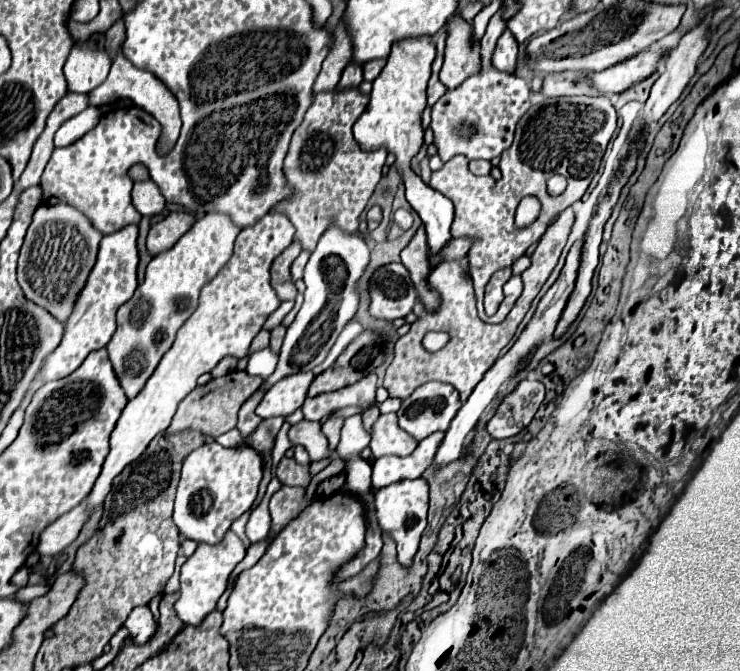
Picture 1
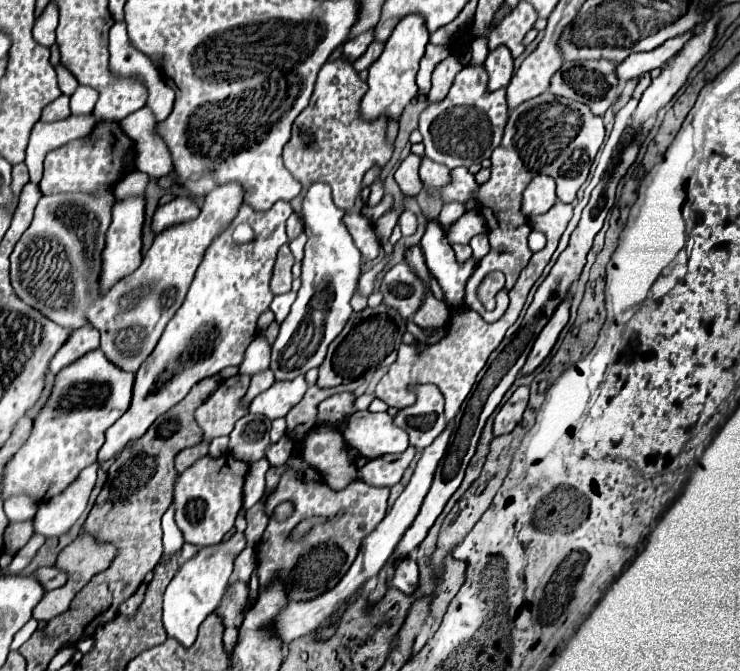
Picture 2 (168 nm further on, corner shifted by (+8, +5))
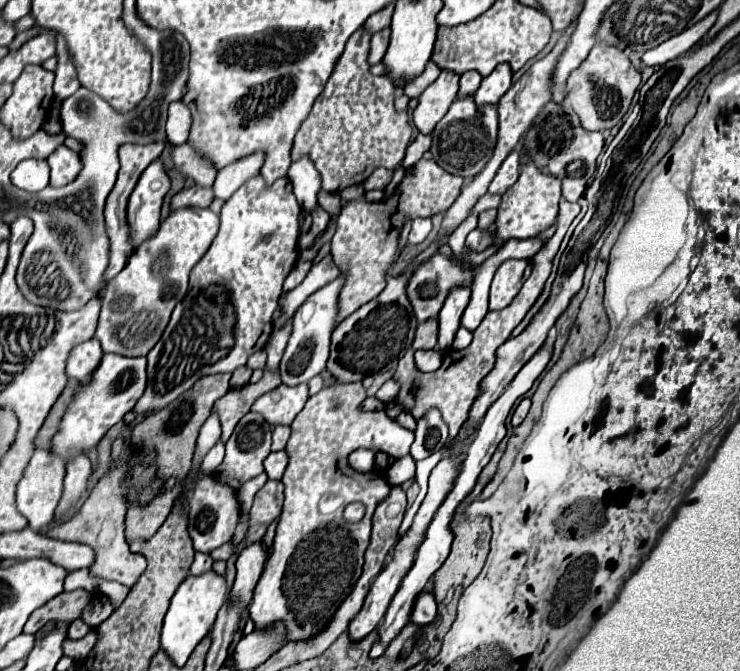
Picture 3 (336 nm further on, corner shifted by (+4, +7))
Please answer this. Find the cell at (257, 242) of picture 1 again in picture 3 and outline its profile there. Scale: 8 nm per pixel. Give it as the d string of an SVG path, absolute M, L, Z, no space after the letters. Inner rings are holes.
M256 173L252 179L248 179L222 207L220 211L220 231L218 235L214 237L210 249L204 253L204 257L198 261L198 265L192 269L190 273L190 287L188 287L188 293L184 295L184 299L174 307L174 313L172 313L172 319L166 327L166 333L160 337L158 345L154 345L154 349L148 353L148 387L146 387L146 393L140 397L138 405L134 407L136 413L142 413L142 411L158 411L162 409L164 405L168 405L170 401L174 401L178 395L182 395L186 389L190 389L200 377L204 375L212 375L212 373L232 373L234 369L246 365L248 357L254 353L256 345L258 349L264 347L270 331L272 331L272 313L278 309L278 297L282 295L282 283L284 279L288 277L288 273L294 269L296 265L296 259L298 259L298 235L300 235L300 227L298 227L298 215L300 215L302 207L298 205L296 197L294 197L294 191L292 191L292 185L286 177L274 181L272 185L266 185L266 181L262 179L260 173Z

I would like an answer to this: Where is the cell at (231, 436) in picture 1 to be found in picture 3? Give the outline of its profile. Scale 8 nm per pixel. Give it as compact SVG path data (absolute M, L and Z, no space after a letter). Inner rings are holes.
M218 441L218 443L206 453L206 457L202 459L202 473L204 473L204 475L212 475L214 469L222 463L222 459L224 459L224 443Z

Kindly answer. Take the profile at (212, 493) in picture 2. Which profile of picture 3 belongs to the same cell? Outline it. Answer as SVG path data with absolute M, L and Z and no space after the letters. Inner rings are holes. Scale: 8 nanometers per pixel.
M204 475L192 497L190 497L190 523L188 523L188 533L194 541L194 549L200 553L212 553L220 545L230 541L230 533L234 533L234 525L238 521L240 505L236 499L234 489L228 489L226 485L218 483L212 475Z

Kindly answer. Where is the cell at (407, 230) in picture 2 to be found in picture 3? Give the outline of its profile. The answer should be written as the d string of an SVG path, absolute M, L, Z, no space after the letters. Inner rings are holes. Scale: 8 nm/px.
M420 217L414 219L414 221L412 221L412 229L410 229L410 233L408 233L408 243L410 243L410 245L422 243L422 241L428 237L430 229L432 229L432 221L430 221L430 219L420 219Z

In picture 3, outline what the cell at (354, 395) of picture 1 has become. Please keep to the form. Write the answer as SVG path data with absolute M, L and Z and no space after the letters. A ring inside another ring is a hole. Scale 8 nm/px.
M348 383L356 389L346 389L346 393L320 393L312 395L304 409L296 415L294 423L290 425L292 435L286 445L286 453L290 463L282 477L286 487L286 501L284 509L278 519L276 537L272 545L272 555L268 557L262 577L254 589L254 597L248 605L250 619L254 621L256 629L270 629L276 623L284 623L286 627L286 643L290 641L306 641L318 635L330 623L332 615L340 607L340 603L350 595L352 587L362 575L364 565L364 551L370 543L370 529L372 529L372 515L376 505L386 499L390 485L383 476L374 472L357 472L346 469L346 457L356 449L378 449L388 455L408 455L410 445L414 441L414 433L398 425L396 421L388 419L384 411L364 413L358 409L358 389L364 389L362 383ZM348 503L364 503L366 513L362 521L348 523L342 517L342 511Z

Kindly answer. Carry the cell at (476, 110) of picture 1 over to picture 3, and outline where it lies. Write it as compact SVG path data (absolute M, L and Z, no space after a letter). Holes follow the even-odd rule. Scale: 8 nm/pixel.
M454 101L446 113L446 117L436 125L434 133L432 133L432 157L434 161L448 173L452 175L460 175L464 179L472 179L476 173L480 173L480 169L486 165L486 161L490 159L490 153L494 151L494 141L496 141L496 135L498 135L498 113L496 113L496 107L482 107L478 109L478 105L470 101Z

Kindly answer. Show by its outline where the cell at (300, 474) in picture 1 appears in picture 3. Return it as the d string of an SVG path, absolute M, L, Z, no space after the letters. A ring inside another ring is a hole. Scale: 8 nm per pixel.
M268 479L266 485L256 493L254 505L250 509L250 523L258 525L270 525L274 519L278 519L284 503L284 485L282 481Z

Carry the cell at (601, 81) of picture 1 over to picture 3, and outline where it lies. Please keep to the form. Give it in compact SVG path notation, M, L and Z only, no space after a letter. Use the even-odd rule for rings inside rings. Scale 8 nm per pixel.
M714 9L712 13L708 13L702 21L698 21L690 29L684 29L682 33L678 33L678 35L670 37L668 41L656 45L654 49L646 51L642 55L642 63L644 65L650 65L650 67L664 65L666 61L672 61L674 57L690 51L710 31L710 27L716 23L716 17L718 17L718 9Z

